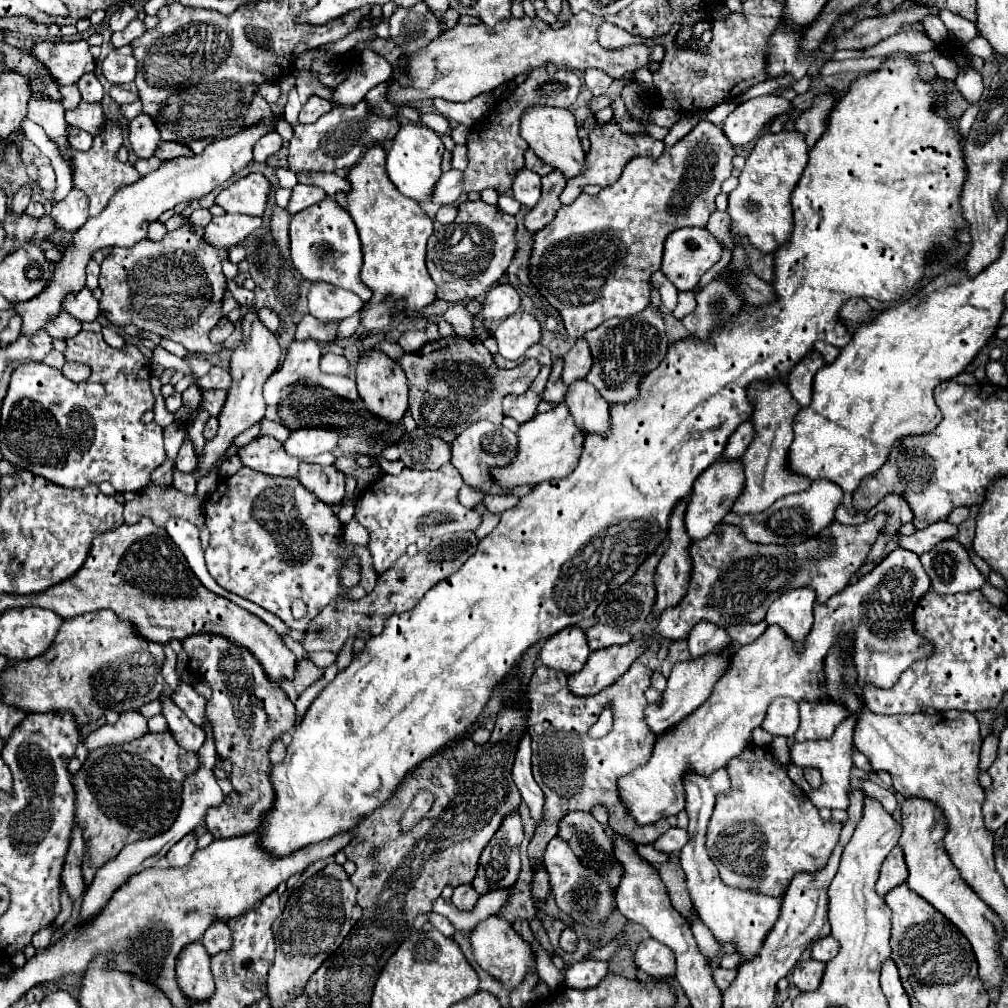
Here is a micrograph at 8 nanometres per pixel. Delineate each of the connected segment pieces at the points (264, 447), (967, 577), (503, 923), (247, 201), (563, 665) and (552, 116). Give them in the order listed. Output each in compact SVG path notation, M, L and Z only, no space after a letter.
M259 434L247 446L239 448L237 456L241 464L249 466L251 470L273 476L297 476L299 460L295 456L289 456L283 444L273 436Z
M945 540L933 550L921 554L921 564L931 578L931 590L937 594L971 592L985 584L985 576L971 562L965 548L955 540Z
M491 916L491 918L483 920L481 924L477 924L471 930L471 946L473 946L473 956L475 956L477 964L483 970L487 970L497 982L501 982L507 992L513 992L527 974L537 972L535 954L533 954L531 946L519 936L519 932L503 916Z
M249 174L239 178L231 186L223 188L215 204L219 204L229 214L251 214L261 216L265 212L269 194L269 180L263 174Z
M569 626L559 634L551 636L539 652L541 664L547 668L563 670L567 674L579 672L589 658L589 646L585 632L579 626Z
M529 106L521 118L521 136L543 162L559 168L567 178L573 178L583 170L585 152L581 150L581 142L577 138L575 116L569 110L551 106Z

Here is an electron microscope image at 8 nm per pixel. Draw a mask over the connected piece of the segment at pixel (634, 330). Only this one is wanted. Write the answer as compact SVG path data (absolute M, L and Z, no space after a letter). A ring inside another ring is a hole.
M647 306L643 312L631 318L611 318L595 330L589 330L583 338L589 342L593 354L593 368L585 380L597 386L599 394L611 402L627 402L635 398L641 378L659 366L669 348L663 316L655 306Z

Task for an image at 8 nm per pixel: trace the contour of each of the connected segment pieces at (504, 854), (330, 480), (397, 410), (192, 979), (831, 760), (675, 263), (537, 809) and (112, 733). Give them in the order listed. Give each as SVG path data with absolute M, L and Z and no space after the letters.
M507 814L503 820L505 822L501 822L495 838L489 842L489 846L485 846L479 858L479 870L473 880L473 888L479 894L515 884L521 872L519 844L523 840L523 824L517 822L521 816Z
M301 464L299 482L329 506L339 506L345 496L345 476L335 466Z
M365 350L357 362L355 376L357 376L357 390L365 408L377 418L385 420L387 424L401 426L401 420L407 412L407 380L401 366L389 360L385 354L379 354L377 350Z
M191 942L179 952L177 984L191 1002L205 1000L213 994L215 984L209 970L209 954L201 942Z
M847 718L845 722L839 724L839 728L835 730L833 738L829 740L819 740L819 742L801 742L801 744L793 744L793 764L795 766L813 766L819 768L821 772L822 785L820 788L812 790L808 796L817 806L817 808L839 808L839 810L847 810L849 806L849 798L847 798L847 790L849 790L849 772L851 772L851 748L853 748L853 726L855 720Z
M679 228L679 230L671 232L665 242L661 272L679 290L695 290L701 276L721 260L721 254L723 254L721 244L707 232L706 228Z
M525 732L523 738L519 740L517 746L517 754L515 754L515 764L513 764L513 780L515 786L519 788L523 800L529 804L531 808L531 816L537 820L541 820L543 814L543 792L537 786L533 774L531 774L531 738Z
M127 712L127 714L121 714L115 726L105 724L99 730L91 732L83 742L87 750L95 750L101 746L111 746L111 744L127 744L135 738L141 738L147 732L149 732L147 718L139 712Z

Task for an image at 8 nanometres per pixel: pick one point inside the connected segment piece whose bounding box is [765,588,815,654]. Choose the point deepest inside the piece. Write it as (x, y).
(793, 612)

